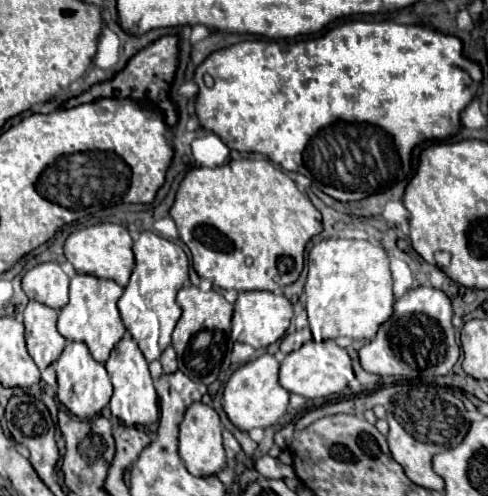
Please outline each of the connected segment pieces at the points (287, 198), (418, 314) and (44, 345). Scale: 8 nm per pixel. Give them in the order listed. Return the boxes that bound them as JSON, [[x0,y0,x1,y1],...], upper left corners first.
[[171,157,321,291],[359,287,459,379],[23,301,67,371]]

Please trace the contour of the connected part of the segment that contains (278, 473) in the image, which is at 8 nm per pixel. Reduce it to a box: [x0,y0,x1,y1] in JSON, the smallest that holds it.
[255,455,295,479]

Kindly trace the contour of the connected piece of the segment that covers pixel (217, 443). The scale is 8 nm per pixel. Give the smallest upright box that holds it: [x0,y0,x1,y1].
[179,403,227,477]

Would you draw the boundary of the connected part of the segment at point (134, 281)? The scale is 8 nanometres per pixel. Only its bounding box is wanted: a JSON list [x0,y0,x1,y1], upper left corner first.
[119,231,189,361]

